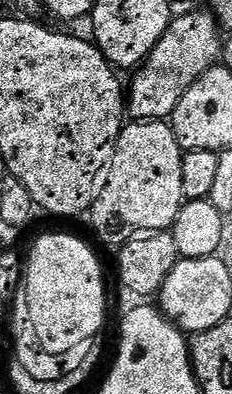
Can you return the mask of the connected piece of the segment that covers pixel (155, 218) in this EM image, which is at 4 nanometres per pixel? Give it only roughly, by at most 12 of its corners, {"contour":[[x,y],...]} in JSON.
{"contour":[[130,121],[88,218],[106,243],[170,231],[186,199],[166,121]]}

